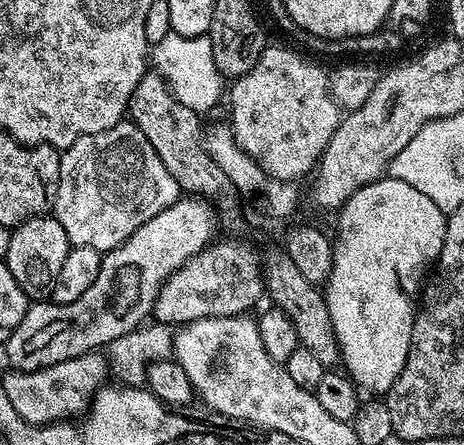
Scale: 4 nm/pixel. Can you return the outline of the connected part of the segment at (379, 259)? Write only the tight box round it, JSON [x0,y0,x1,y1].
[322,176,446,396]

